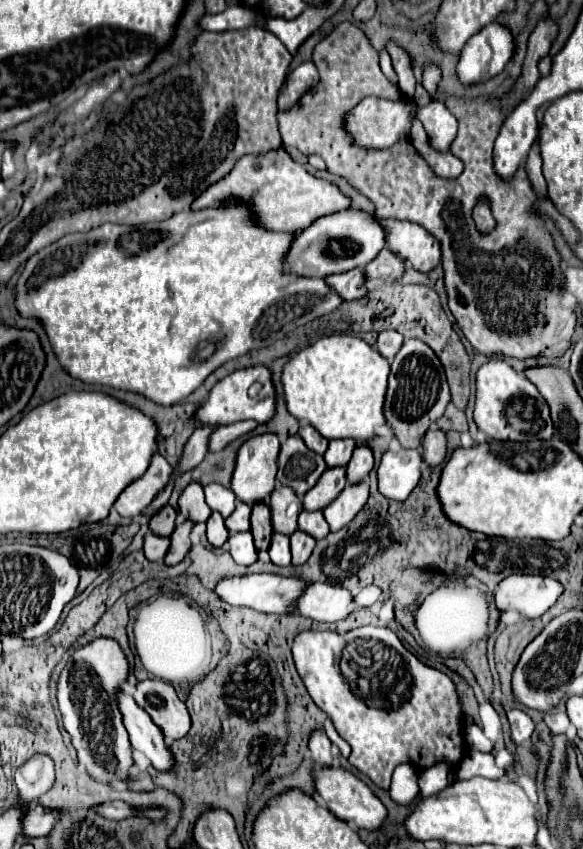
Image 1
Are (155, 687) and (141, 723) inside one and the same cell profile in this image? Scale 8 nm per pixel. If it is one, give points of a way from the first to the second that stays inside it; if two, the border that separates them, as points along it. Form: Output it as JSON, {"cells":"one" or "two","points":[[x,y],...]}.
{"cells":"two","points":[[133,696],[134,701],[146,713],[149,713],[157,728],[164,732],[165,740],[170,743]]}

